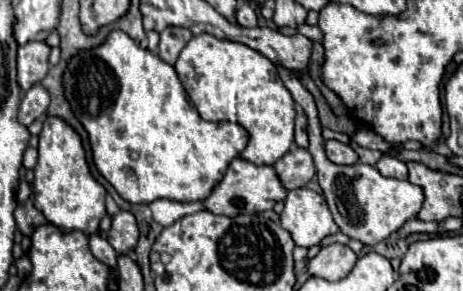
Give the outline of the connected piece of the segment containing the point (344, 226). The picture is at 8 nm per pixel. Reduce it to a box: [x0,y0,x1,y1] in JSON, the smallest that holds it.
[278,68,424,246]

